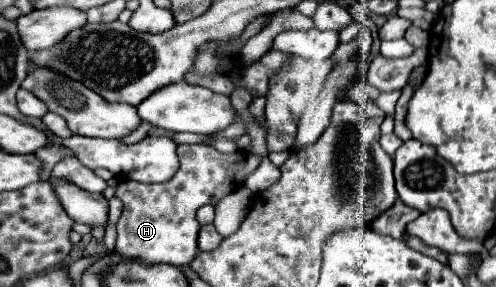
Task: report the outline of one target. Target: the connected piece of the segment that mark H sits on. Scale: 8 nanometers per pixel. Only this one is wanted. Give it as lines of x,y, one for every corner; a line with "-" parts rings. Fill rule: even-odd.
179,144
177,156
181,166
177,174
163,184
141,184
135,180
123,180
117,184
115,196
123,202
123,212
117,222
115,250
121,256
147,264
189,264
199,250
197,208
217,204
223,196
237,190
239,182
245,182
245,178
261,164
261,156
255,152
235,150
231,154
221,154
205,144

